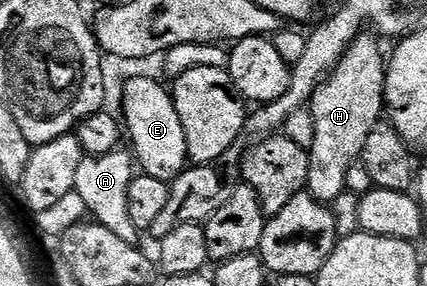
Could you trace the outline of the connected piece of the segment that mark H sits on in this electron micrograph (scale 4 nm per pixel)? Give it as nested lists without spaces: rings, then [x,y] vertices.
[[[373,32],[359,33],[309,103],[312,119],[316,119],[316,136],[308,151],[310,162],[305,192],[317,201],[331,203],[346,192],[348,171],[359,164],[368,135],[383,120],[388,61],[385,56],[382,58],[381,43]]]

